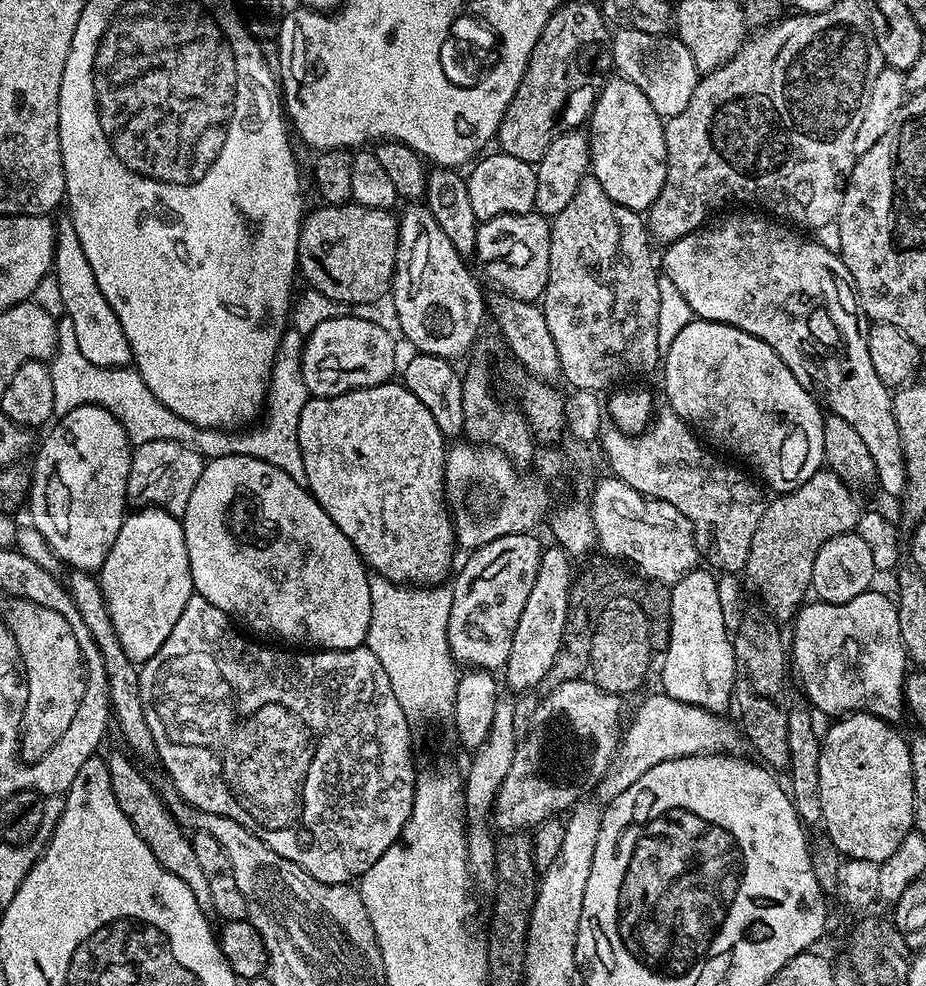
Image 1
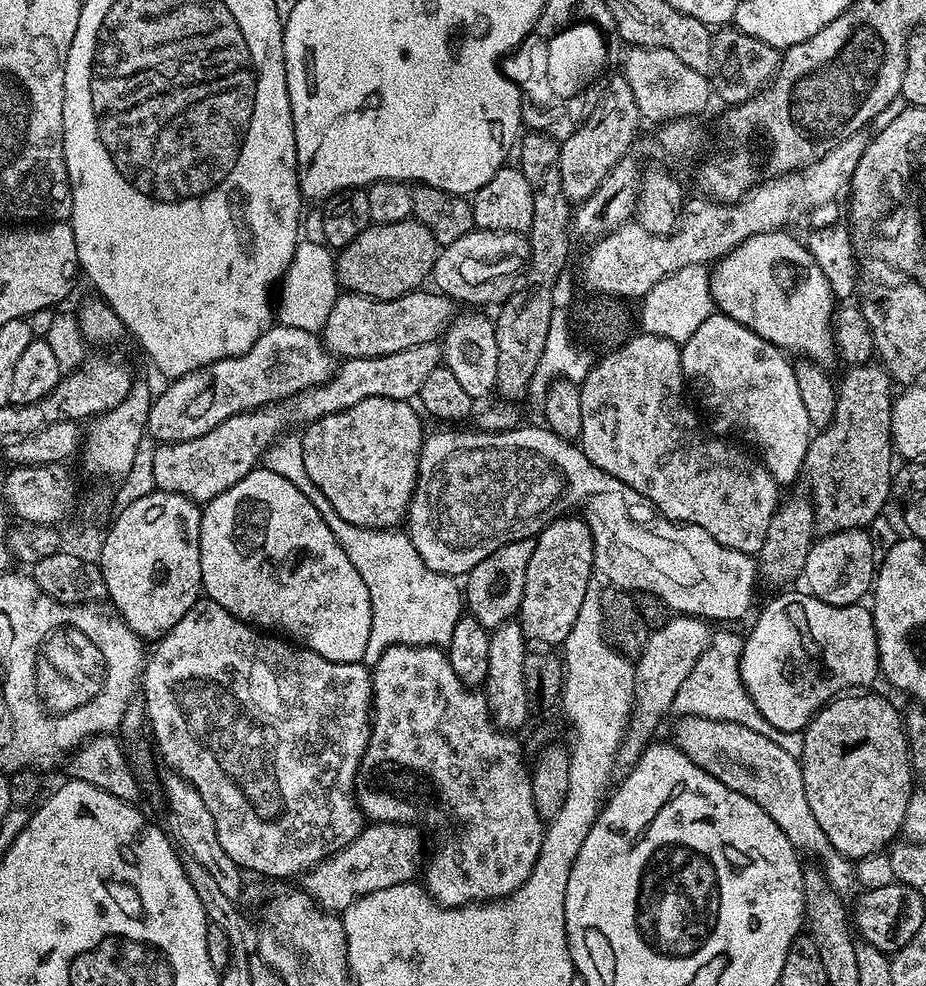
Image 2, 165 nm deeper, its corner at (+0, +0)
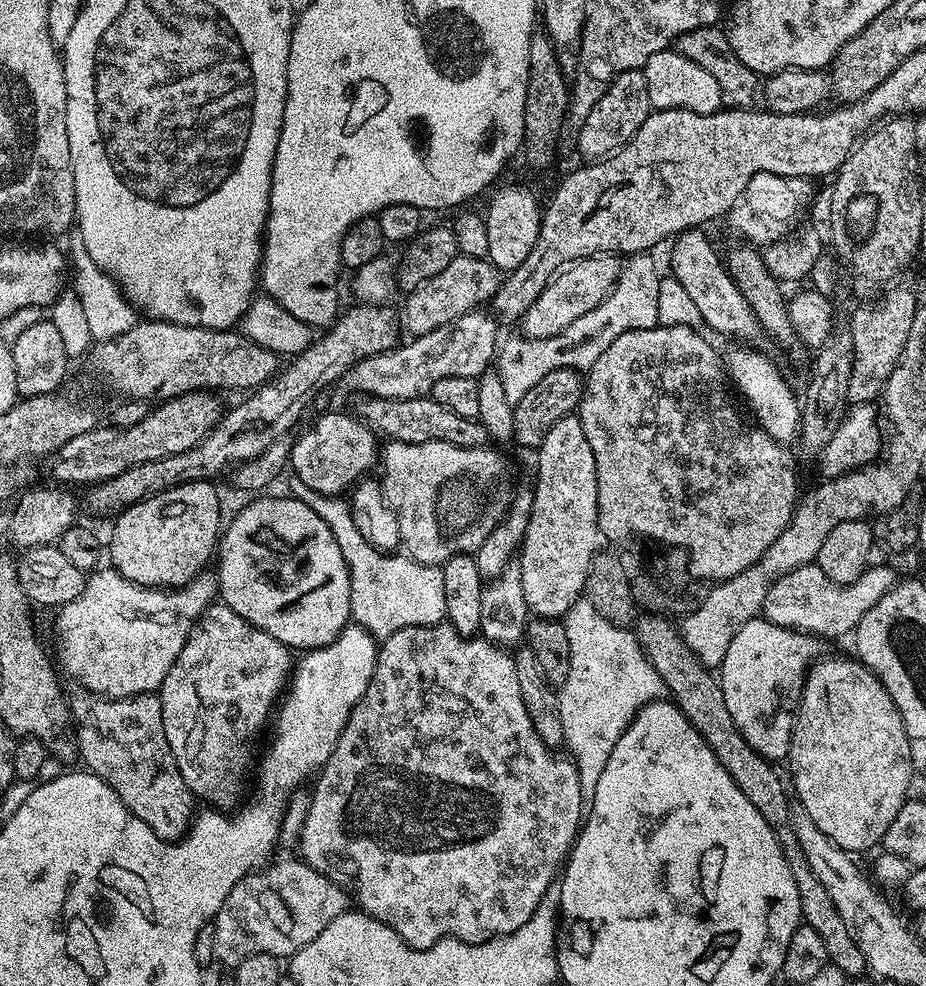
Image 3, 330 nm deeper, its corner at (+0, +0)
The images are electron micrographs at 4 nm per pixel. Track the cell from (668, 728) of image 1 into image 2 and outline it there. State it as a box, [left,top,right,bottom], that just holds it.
[674,716,857,898]

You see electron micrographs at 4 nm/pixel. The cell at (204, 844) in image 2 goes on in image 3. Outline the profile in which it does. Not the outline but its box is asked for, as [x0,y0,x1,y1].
[70,690,194,842]

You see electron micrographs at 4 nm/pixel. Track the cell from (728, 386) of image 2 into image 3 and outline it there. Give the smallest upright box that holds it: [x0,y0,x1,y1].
[726,346,801,446]

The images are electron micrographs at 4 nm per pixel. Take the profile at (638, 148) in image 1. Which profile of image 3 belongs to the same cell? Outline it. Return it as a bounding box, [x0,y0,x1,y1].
[671,228,765,346]

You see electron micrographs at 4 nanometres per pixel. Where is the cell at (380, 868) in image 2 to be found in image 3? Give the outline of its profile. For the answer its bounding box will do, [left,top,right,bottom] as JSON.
[214,859,350,969]

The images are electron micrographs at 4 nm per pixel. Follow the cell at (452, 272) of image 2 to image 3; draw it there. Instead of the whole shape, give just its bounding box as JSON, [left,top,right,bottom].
[402,254,502,337]

